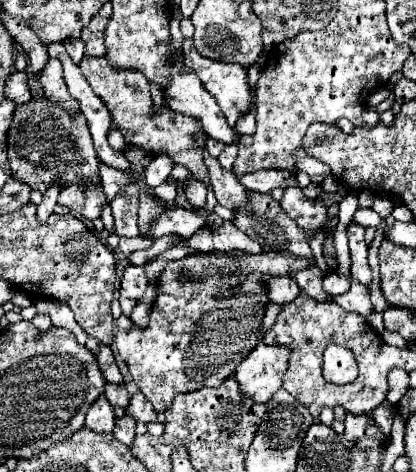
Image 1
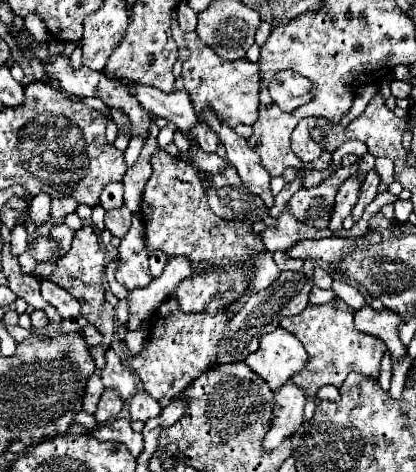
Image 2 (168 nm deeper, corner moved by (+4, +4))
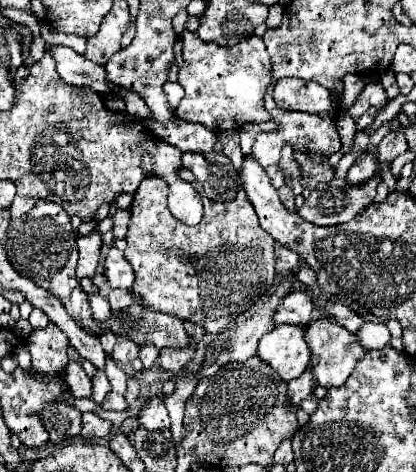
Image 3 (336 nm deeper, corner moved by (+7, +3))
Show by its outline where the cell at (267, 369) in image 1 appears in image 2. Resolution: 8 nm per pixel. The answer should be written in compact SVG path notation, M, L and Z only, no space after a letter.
M284 328L260 338L260 346L252 352L246 364L260 372L260 378L268 380L272 390L278 390L294 374L298 374L308 362L308 352L304 346Z

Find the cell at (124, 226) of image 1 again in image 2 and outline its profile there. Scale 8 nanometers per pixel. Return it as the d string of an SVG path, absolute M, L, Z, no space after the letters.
M122 206L122 208L116 208L116 210L108 210L106 212L106 228L112 232L112 236L126 236L126 232L130 230L130 224L132 224L132 212Z

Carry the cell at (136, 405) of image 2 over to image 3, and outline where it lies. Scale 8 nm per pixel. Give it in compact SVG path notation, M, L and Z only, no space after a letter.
M149 397L147 401L143 401L137 421L141 427L145 427L149 431L169 429L169 415L165 413L165 405L163 405L161 397Z

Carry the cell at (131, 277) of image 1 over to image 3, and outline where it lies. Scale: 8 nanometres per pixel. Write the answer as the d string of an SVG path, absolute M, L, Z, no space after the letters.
M111 247L109 255L105 259L105 277L111 287L119 287L119 289L133 287L133 281L135 281L133 267L123 257L123 251L119 251L117 247Z

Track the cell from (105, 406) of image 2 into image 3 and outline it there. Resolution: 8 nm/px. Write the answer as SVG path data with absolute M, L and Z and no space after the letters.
M83 413L83 429L81 435L85 439L101 439L111 431L111 421L101 419L97 413Z

